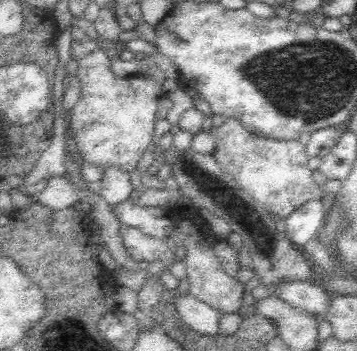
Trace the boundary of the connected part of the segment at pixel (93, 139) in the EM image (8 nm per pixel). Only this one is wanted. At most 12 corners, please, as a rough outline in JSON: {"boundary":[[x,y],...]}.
{"boundary":[[102,49],[78,61],[68,113],[77,149],[133,173],[166,95],[146,70],[119,77]]}

